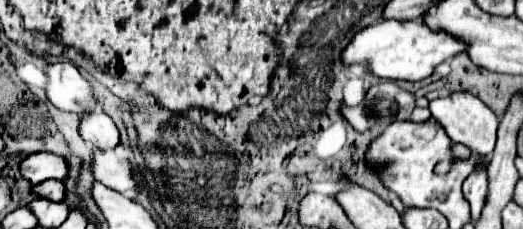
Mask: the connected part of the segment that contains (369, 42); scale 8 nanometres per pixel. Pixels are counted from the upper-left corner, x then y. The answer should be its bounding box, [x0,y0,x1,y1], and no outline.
[341,19,467,81]

